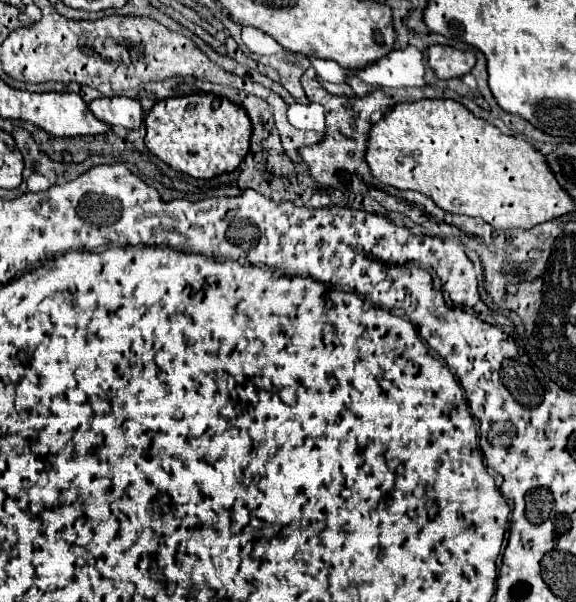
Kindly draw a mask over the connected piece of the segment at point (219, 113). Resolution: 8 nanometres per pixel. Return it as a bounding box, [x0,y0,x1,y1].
[144,92,252,180]

